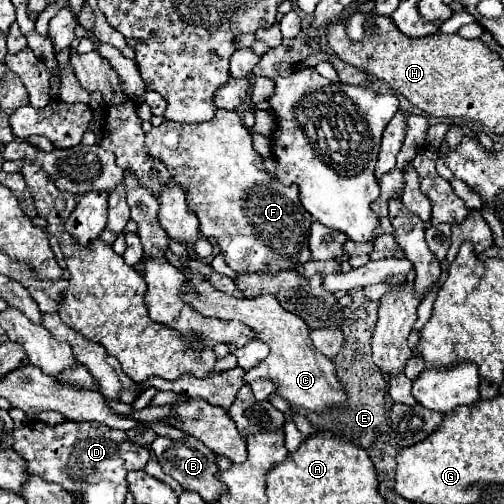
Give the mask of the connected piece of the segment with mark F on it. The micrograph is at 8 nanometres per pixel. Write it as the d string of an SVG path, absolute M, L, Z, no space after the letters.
M218 109L212 121L206 123L172 123L166 121L160 127L152 127L150 133L146 133L146 147L152 153L152 157L164 161L168 165L168 169L172 171L176 183L184 189L186 197L188 197L188 209L190 213L194 213L200 219L200 233L202 239L196 245L196 251L200 257L208 257L208 253L204 251L202 245L206 245L208 237L216 237L218 239L218 247L222 249L222 255L226 259L226 263L236 271L236 273L278 273L278 271L288 271L288 269L300 269L300 265L310 261L310 247L308 247L308 237L310 237L310 225L312 225L312 215L306 213L306 209L300 205L300 197L298 197L298 187L296 185L282 185L276 177L272 177L266 169L264 169L264 159L254 151L252 147L252 135L250 131L242 125L242 119L236 111L228 111L228 109Z

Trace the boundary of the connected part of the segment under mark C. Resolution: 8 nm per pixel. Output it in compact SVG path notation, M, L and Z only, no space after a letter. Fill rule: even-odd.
M190 273L188 283L184 285L186 293L186 303L190 303L196 311L204 313L206 317L218 317L224 321L238 319L252 327L256 331L256 337L262 339L270 347L270 355L260 361L256 367L244 373L244 383L252 383L256 379L270 379L278 389L274 395L284 397L292 407L302 407L308 413L324 413L330 411L332 407L344 409L348 393L340 379L336 377L336 367L334 363L320 355L318 349L314 347L310 339L310 327L294 313L286 311L276 297L272 295L260 295L256 299L236 299L230 295L224 295L216 291L207 277L200 273ZM196 291L198 295L192 295Z

